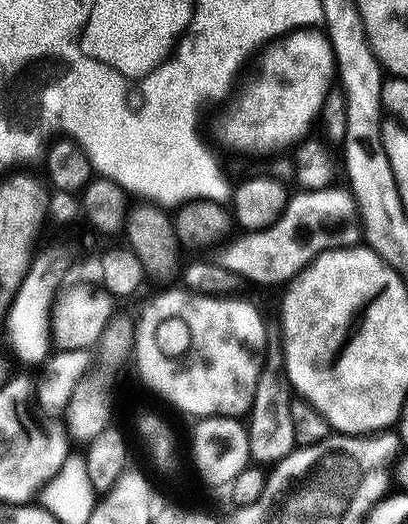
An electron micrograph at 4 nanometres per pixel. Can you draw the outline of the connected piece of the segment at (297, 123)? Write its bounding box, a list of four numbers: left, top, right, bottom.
[218,30,334,156]

